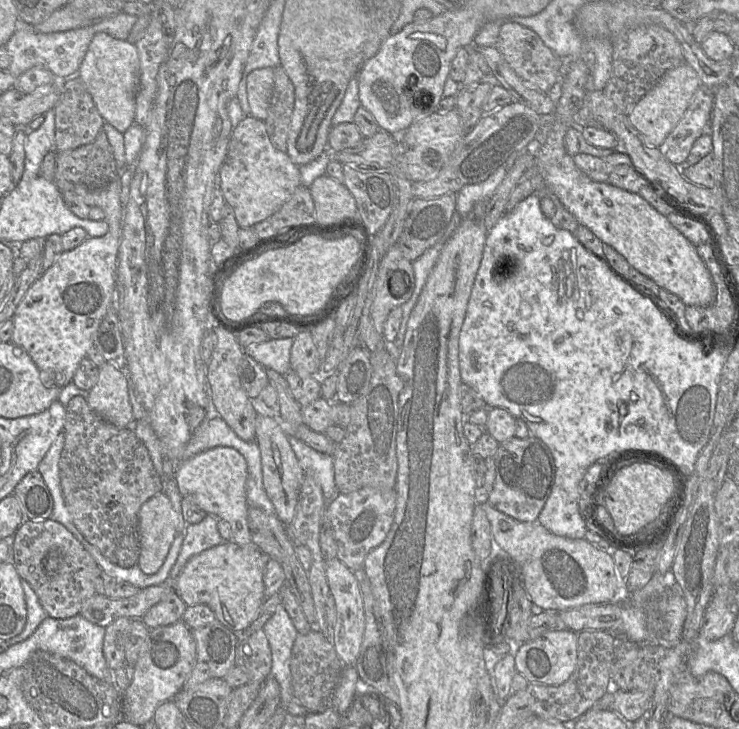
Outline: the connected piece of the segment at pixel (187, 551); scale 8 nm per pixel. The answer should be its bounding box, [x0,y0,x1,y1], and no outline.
[167,515,225,582]

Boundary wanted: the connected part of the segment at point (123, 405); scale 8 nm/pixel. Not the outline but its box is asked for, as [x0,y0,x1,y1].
[87,362,133,427]

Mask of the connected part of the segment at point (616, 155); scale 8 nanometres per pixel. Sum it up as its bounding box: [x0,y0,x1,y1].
[573,151,633,182]

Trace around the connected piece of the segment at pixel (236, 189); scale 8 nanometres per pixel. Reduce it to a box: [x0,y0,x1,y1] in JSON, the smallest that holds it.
[218,114,301,228]

